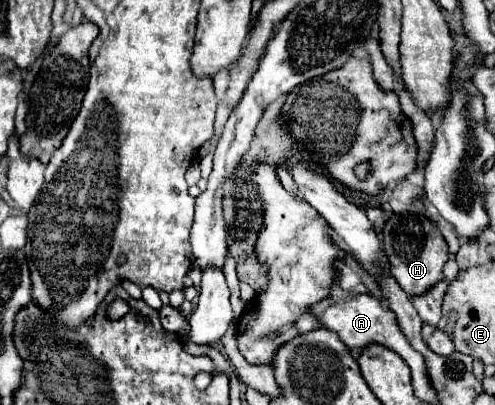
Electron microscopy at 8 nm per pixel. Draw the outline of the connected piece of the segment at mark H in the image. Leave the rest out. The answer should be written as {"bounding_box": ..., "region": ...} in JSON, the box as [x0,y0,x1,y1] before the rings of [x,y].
{"bounding_box":[382,212,448,298],"region":[[[420,212],[394,214],[382,230],[384,252],[390,262],[390,272],[400,284],[400,288],[408,294],[408,298],[420,296],[428,292],[436,282],[444,280],[442,266],[448,260],[448,244],[442,238],[440,230]]]}

